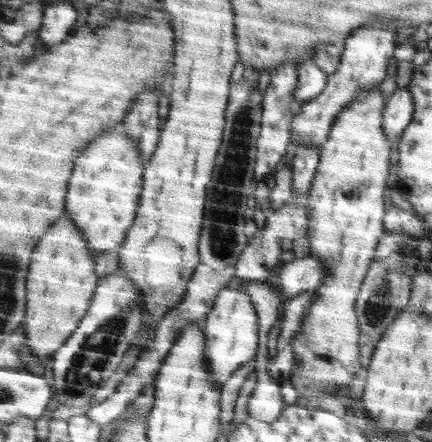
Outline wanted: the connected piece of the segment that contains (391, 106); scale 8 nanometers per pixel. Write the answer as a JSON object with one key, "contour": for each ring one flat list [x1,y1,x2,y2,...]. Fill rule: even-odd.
{"contour":[[409,86,397,88,386,101,383,113,383,130,391,144,397,144,410,125,413,117,414,104]]}

